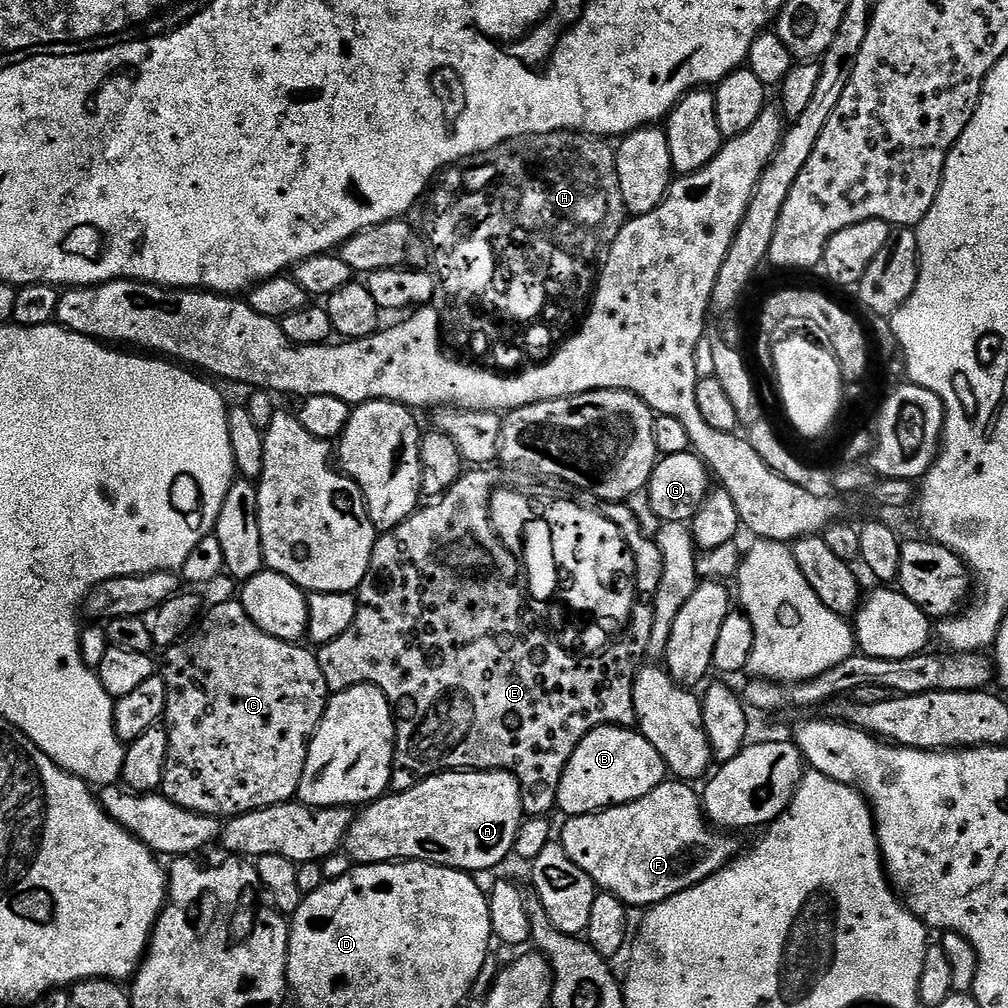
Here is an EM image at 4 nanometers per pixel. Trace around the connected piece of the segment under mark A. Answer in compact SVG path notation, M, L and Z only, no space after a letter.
M438 772L435 776L423 777L410 790L385 794L379 800L363 805L355 813L342 848L356 866L420 860L423 864L441 864L444 868L481 874L498 867L507 856L513 855L518 830L526 819L524 802L519 782L508 772Z

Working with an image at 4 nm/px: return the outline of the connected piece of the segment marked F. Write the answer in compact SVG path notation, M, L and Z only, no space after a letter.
M668 778L650 790L650 794L629 804L565 819L564 829L558 832L558 843L564 847L566 854L570 854L570 862L574 862L574 866L582 866L582 870L590 874L600 892L618 897L629 909L647 910L653 904L661 904L674 894L701 884L737 855L735 842L727 840L724 837L727 835L710 827L709 821L705 819L701 797L697 789L695 792L692 788L695 787L691 783Z

